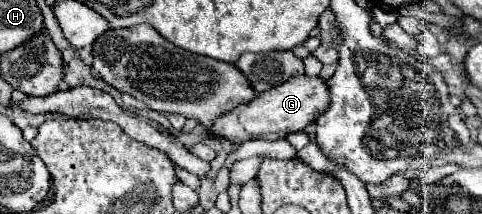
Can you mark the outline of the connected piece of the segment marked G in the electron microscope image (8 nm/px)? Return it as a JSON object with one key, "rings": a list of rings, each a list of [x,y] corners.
{"rings":[[[296,76],[288,82],[276,86],[274,90],[268,90],[264,94],[258,94],[252,102],[242,104],[222,118],[214,122],[212,134],[228,138],[232,142],[246,142],[252,138],[264,138],[264,140],[278,140],[286,138],[290,132],[304,130],[310,122],[318,118],[318,114],[324,114],[330,104],[330,90],[326,80],[322,78],[310,78],[310,76]]]}

